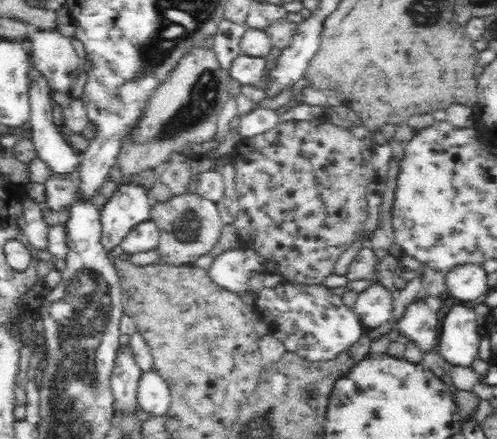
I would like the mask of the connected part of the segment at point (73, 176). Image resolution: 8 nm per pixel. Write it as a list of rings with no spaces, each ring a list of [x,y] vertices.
[[[73,169],[68,173],[54,172],[44,182],[47,200],[45,207],[59,212],[61,207],[71,205],[76,200],[79,190],[80,171]]]

